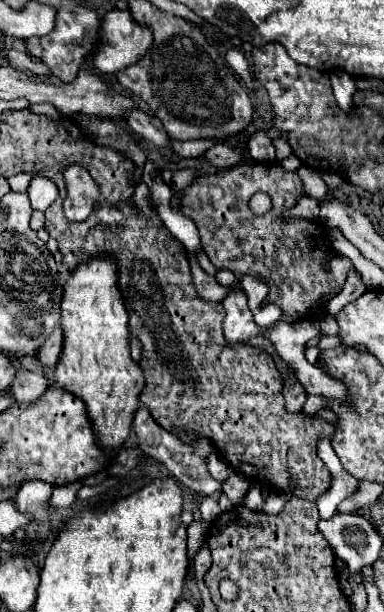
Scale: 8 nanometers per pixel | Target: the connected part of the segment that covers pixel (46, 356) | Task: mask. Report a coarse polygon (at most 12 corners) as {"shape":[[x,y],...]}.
{"shape":[[56,325],[36,357],[54,367],[62,351],[62,329]]}

